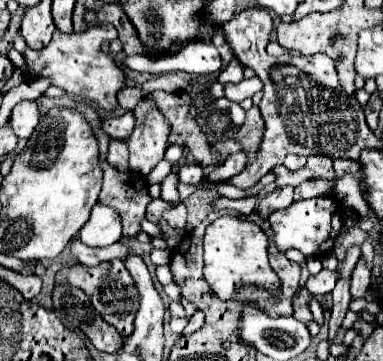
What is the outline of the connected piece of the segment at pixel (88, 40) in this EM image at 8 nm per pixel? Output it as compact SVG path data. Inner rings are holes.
M92 25L82 33L70 35L56 29L52 41L46 47L38 51L26 47L22 55L34 75L50 75L52 85L62 87L66 93L92 99L100 109L112 113L118 107L118 91L126 87L126 73L118 63L114 63L110 55L102 53L100 48L105 41L112 42L117 37L118 32L112 25Z

